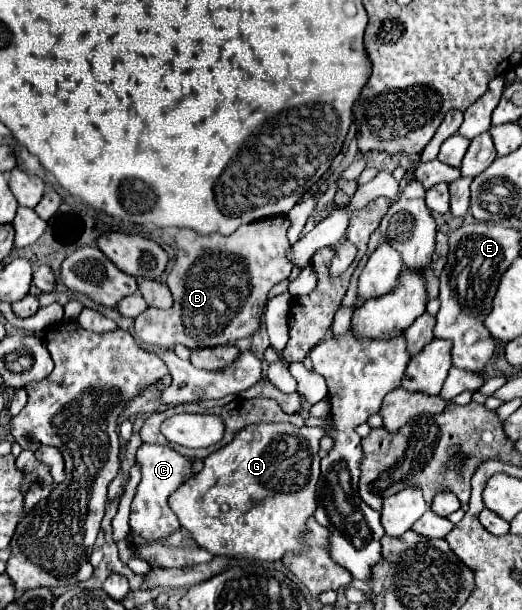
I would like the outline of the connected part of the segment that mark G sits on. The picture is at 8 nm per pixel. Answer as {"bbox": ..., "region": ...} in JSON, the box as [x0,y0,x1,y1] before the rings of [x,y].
{"bbox":[169,418,333,562],"region":[[[329,418],[327,424],[323,426],[315,426],[315,428],[307,428],[307,426],[291,426],[291,424],[259,424],[259,426],[247,426],[245,430],[241,430],[239,434],[235,434],[235,438],[231,440],[231,444],[223,446],[219,452],[209,454],[203,462],[203,470],[199,474],[195,474],[195,478],[191,478],[189,482],[185,482],[171,498],[169,498],[169,506],[171,510],[177,514],[181,526],[191,534],[191,538],[205,548],[207,552],[211,552],[213,556],[227,556],[227,558],[235,558],[235,560],[255,560],[255,562],[277,562],[283,558],[283,554],[293,552],[299,554],[305,548],[303,536],[307,532],[307,520],[315,514],[317,510],[317,502],[315,502],[315,484],[319,480],[319,440],[327,434],[327,426],[331,428],[333,422]]]}

